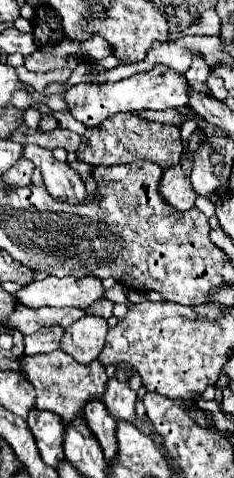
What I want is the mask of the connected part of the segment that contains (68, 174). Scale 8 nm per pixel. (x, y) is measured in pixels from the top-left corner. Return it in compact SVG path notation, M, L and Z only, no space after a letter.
M26 145L24 157L42 171L44 185L54 199L64 199L66 203L70 201L70 205L78 205L86 201L88 195L80 175L68 163L56 161L50 149L38 145Z

